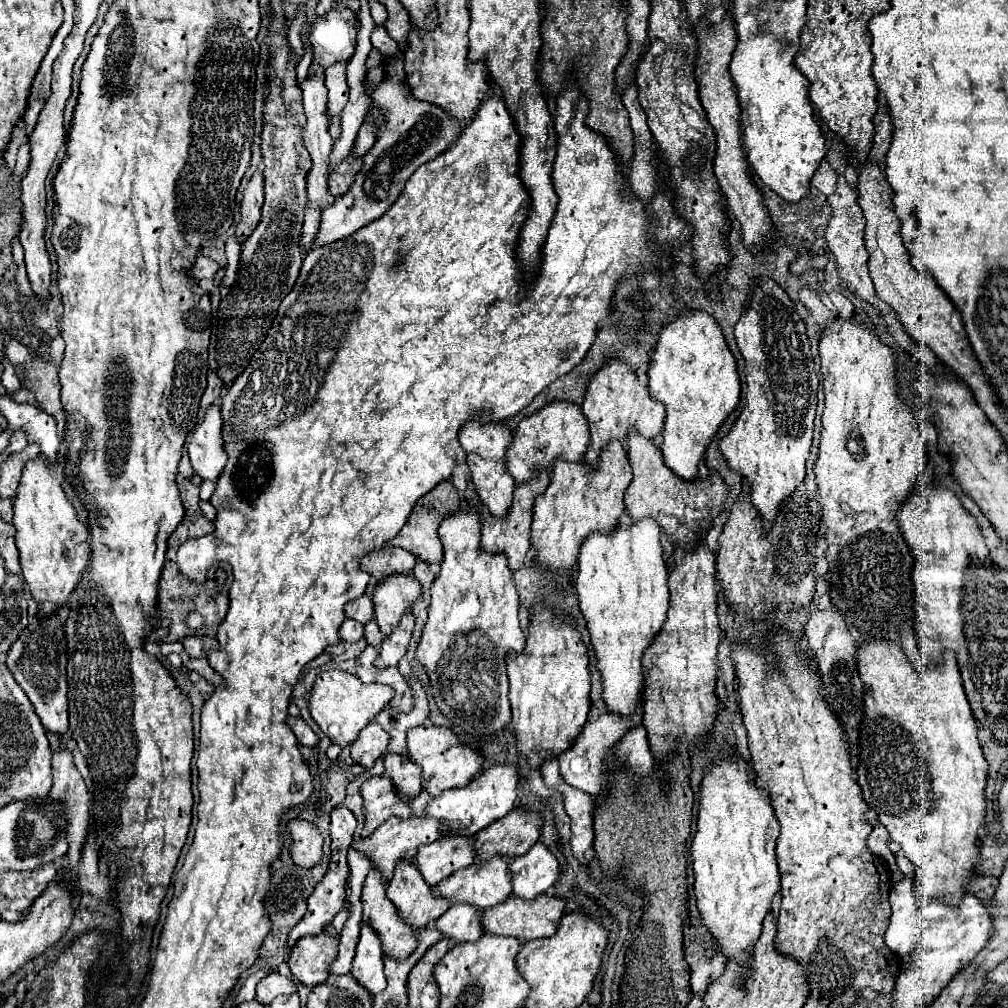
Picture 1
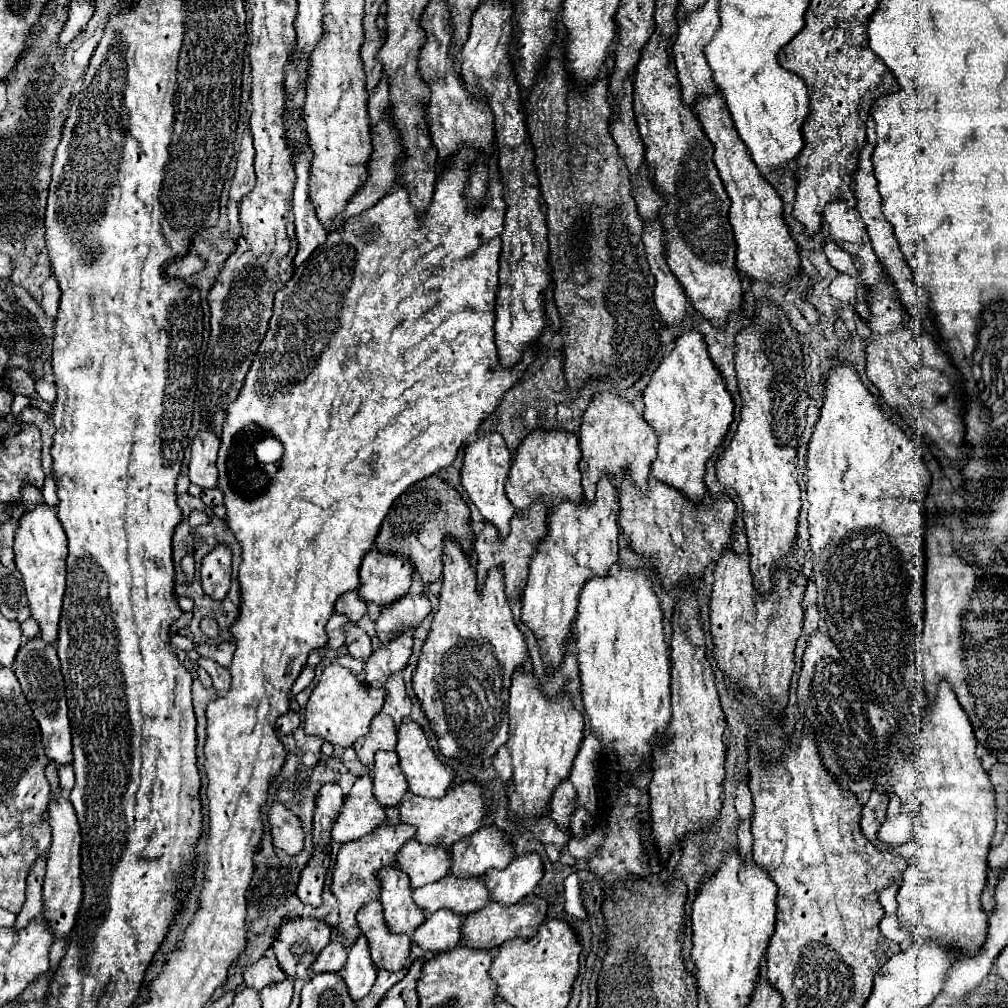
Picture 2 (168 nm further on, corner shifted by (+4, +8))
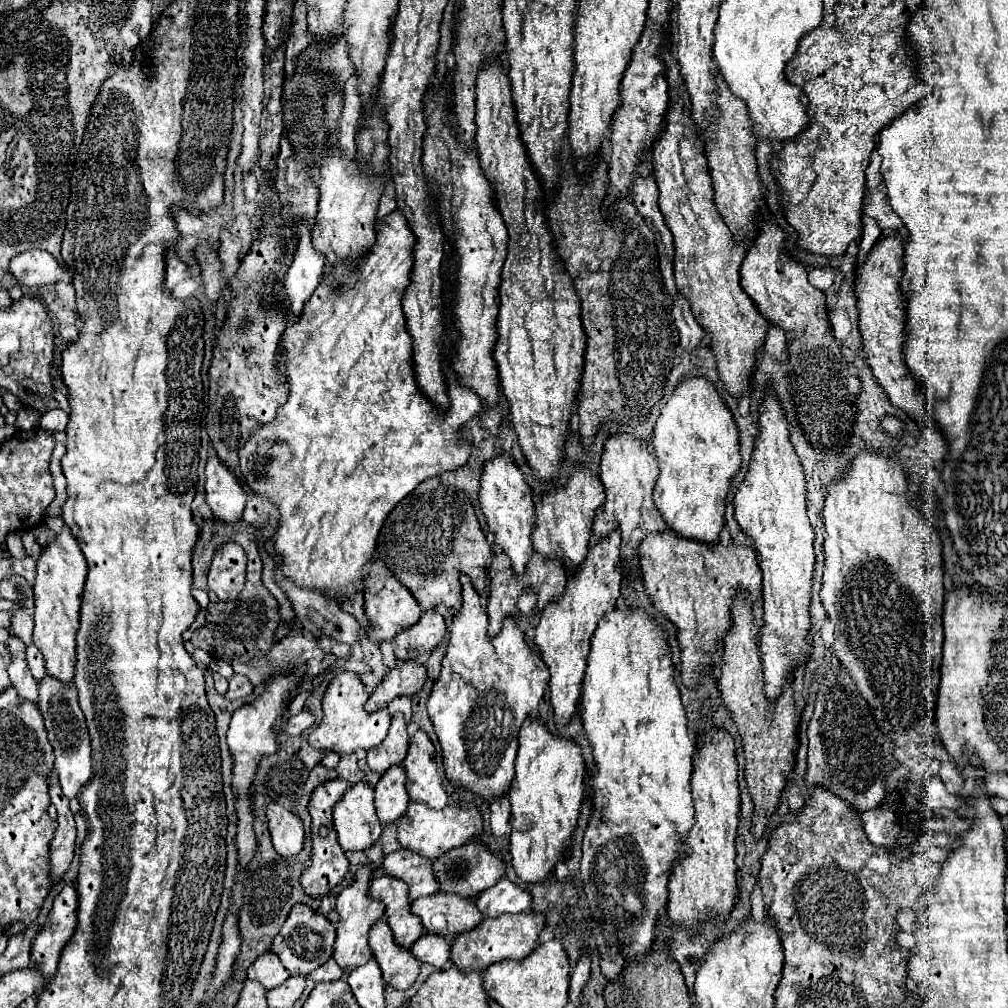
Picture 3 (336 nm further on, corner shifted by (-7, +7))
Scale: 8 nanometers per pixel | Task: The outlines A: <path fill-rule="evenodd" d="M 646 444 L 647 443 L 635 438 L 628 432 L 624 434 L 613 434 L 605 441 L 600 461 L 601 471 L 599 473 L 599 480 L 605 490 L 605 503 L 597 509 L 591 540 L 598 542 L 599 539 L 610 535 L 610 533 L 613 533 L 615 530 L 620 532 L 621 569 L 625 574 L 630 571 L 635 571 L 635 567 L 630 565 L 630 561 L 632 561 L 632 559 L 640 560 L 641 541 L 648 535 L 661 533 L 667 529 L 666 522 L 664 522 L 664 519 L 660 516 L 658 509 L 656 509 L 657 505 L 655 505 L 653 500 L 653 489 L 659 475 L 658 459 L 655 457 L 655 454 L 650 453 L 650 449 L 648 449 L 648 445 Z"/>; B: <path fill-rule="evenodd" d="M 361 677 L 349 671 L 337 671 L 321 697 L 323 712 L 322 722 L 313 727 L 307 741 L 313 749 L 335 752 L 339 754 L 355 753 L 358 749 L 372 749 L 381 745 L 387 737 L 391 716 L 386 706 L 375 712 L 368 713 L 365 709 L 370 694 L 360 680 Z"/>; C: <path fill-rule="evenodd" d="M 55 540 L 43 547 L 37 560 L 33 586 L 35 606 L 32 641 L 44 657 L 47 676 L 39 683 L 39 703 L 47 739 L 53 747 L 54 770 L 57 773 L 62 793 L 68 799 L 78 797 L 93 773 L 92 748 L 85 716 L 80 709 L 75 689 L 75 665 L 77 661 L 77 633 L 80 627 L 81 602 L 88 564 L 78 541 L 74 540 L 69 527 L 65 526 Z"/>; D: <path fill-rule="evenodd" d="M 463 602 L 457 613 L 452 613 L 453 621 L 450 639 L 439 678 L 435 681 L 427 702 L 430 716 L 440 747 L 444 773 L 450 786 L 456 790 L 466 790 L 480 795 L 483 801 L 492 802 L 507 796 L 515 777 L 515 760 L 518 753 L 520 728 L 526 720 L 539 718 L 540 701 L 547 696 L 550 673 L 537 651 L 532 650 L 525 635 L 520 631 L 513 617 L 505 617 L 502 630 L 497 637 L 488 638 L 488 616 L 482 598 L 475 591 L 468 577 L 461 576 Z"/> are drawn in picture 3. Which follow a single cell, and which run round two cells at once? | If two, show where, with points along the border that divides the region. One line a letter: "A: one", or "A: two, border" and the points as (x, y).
A: one
B: one
C: two, border (47, 676), (56, 678), (64, 684), (73, 683)
D: one

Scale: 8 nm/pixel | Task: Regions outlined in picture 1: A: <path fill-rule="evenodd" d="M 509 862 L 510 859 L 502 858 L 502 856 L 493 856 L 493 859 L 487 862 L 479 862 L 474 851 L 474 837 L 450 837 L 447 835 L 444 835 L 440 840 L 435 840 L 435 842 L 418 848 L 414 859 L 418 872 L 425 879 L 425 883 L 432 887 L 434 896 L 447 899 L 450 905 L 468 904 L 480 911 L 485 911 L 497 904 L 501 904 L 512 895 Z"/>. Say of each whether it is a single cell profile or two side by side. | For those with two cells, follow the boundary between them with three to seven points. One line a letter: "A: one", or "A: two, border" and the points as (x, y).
A: two, border (476, 860), (466, 867), (457, 869), (432, 887)

